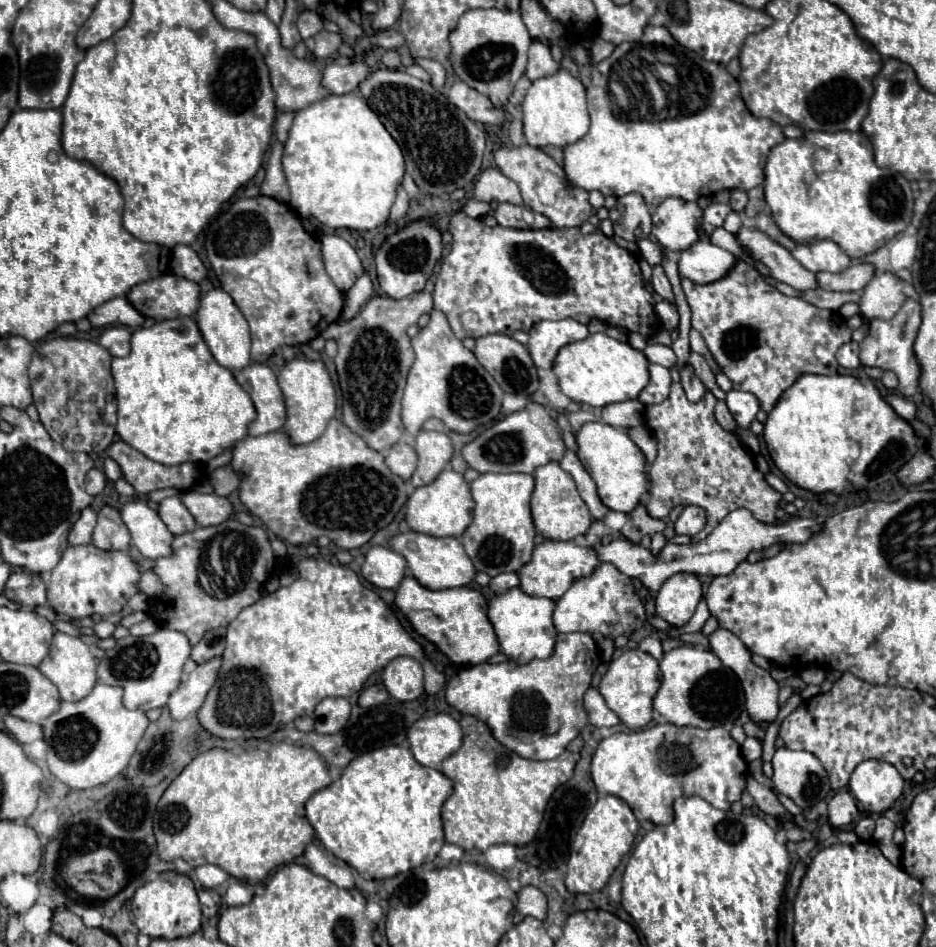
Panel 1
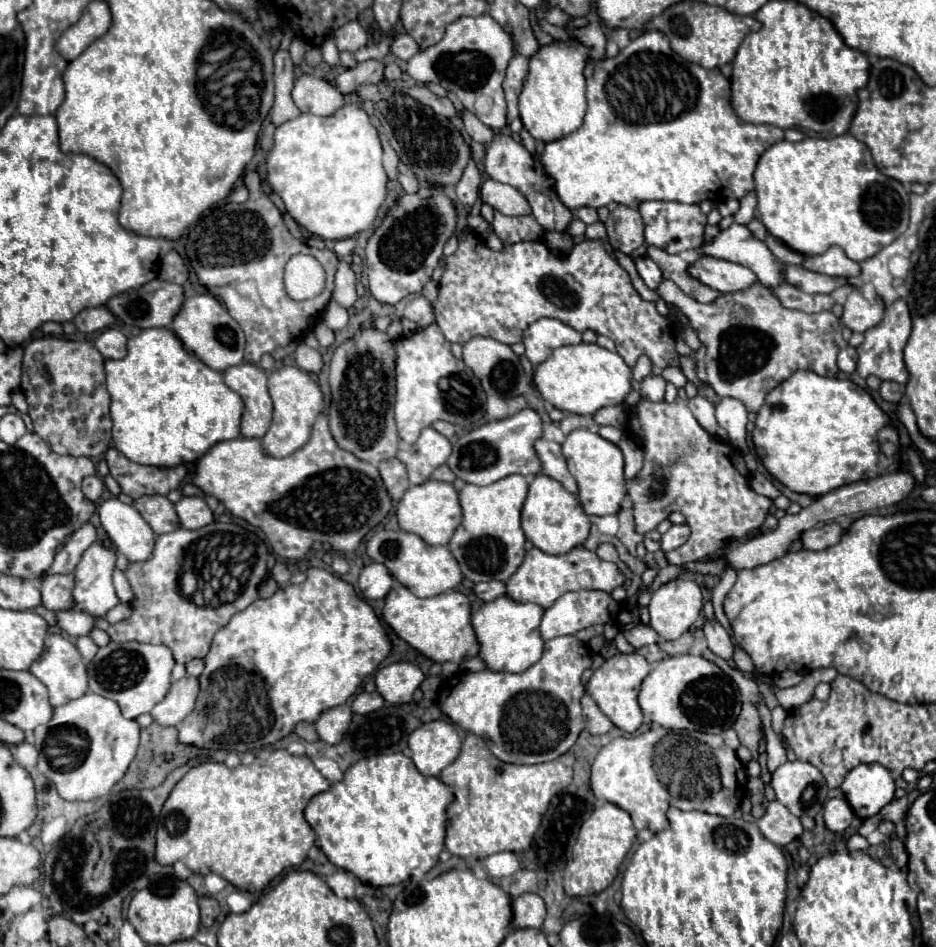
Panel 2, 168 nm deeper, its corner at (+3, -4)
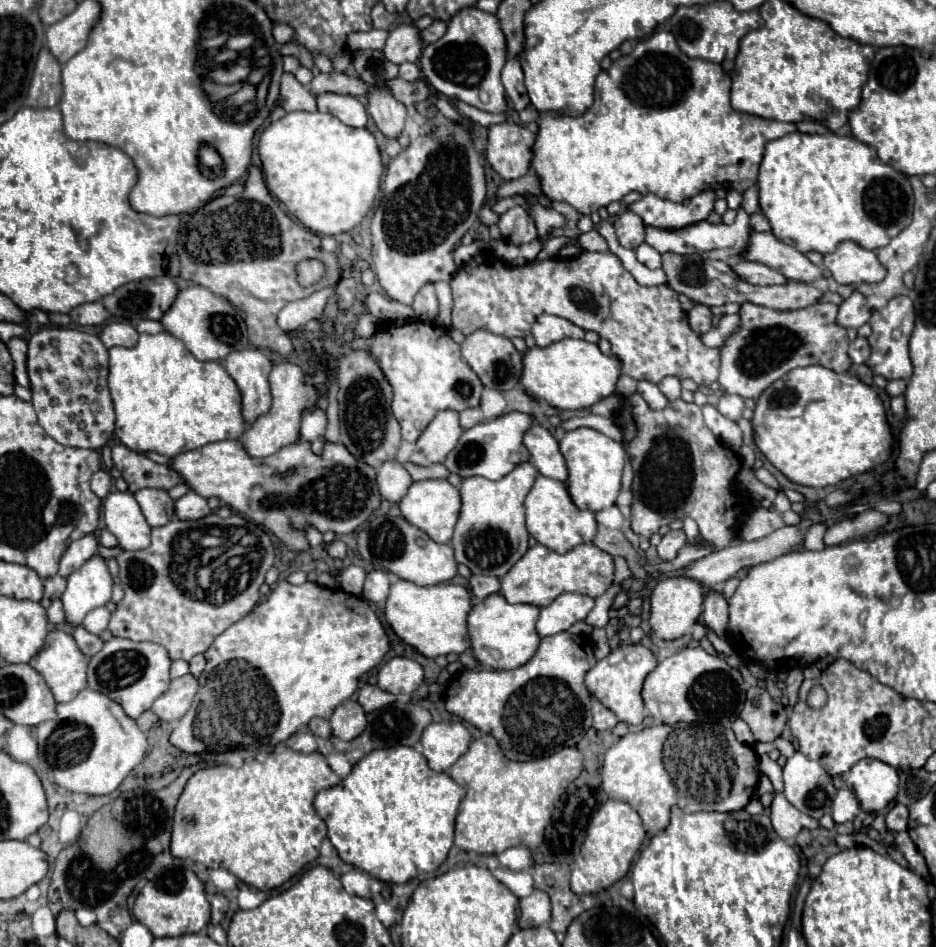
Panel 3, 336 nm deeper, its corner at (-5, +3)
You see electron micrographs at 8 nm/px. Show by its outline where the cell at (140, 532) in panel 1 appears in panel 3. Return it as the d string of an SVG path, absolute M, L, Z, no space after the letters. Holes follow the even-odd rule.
M114 491L104 501L104 521L108 531L118 539L126 551L138 551L148 547L152 527L144 519L140 505L130 491Z

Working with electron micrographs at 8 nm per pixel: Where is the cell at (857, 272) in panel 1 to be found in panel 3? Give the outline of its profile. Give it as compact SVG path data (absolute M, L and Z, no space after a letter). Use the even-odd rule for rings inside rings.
M752 233L750 247L744 255L750 261L760 261L784 277L802 283L814 283L824 277L824 271L808 261L806 255L796 251L794 247L778 241L772 233Z

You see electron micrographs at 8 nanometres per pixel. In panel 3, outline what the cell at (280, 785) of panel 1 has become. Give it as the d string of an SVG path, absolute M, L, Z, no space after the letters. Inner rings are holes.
M293 735L276 746L262 746L256 749L256 755L246 749L240 750L239 769L230 765L216 765L196 771L188 779L174 811L170 843L172 855L178 859L192 859L206 867L228 869L240 881L260 891L280 887L284 881L296 875L306 863L314 861L320 851L318 843L322 843L322 839L326 837L326 823L318 819L312 803L318 793L318 783L320 789L340 783L340 777L328 767L326 755L342 753L336 749L324 753L324 749L320 749L320 739L316 737L316 751L308 755L292 751L292 745L295 743Z

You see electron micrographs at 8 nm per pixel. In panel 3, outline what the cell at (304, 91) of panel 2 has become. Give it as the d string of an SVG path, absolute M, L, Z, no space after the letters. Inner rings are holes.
M324 93L324 95L316 95L316 103L318 103L318 111L332 113L350 127L366 127L366 121L368 121L366 109L352 95Z

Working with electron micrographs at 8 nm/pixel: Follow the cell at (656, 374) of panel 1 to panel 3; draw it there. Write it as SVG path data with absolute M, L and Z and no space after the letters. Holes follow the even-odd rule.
M664 377L664 379L658 383L658 389L660 389L670 401L674 401L674 399L680 397L680 391L682 391L680 379L676 379L676 377Z

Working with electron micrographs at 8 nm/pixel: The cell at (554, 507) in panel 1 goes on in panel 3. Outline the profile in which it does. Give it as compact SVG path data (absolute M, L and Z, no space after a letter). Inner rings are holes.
M538 475L528 497L526 497L526 527L528 533L548 549L556 553L566 553L568 549L588 543L596 535L596 517L592 511L578 509L572 499L568 499L568 487L562 481Z

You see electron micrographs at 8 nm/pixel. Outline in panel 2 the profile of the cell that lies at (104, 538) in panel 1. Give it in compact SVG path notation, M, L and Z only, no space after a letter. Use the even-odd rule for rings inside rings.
M94 542L82 556L74 570L74 608L88 612L90 616L104 616L118 604L118 596L112 584L112 572L116 562L116 550L104 548L102 542Z

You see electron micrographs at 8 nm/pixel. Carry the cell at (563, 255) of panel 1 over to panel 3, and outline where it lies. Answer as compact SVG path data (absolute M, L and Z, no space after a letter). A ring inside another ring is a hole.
M482 251L476 257L472 257L470 263L462 265L456 271L456 275L450 281L450 287L454 299L452 327L462 331L464 335L484 329L510 339L526 337L530 333L534 317L538 317L540 313L552 313L576 323L586 331L596 331L600 337L608 339L612 343L612 353L622 361L622 373L634 379L646 379L658 383L666 375L676 375L680 379L692 377L698 385L710 385L712 381L718 379L720 349L710 349L702 345L700 337L688 325L686 311L682 311L676 291L672 291L668 285L660 287L638 285L636 279L622 267L620 259L612 255L612 251L606 253L584 251L572 259L554 257L526 263L522 267L504 265L504 261L494 257L490 251Z

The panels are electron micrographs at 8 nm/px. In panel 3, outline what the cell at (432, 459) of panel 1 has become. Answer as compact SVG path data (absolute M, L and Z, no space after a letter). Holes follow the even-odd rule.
M440 411L424 429L420 439L414 443L414 453L410 455L410 463L420 467L444 463L448 451L456 447L460 435L462 427L458 425L458 413Z

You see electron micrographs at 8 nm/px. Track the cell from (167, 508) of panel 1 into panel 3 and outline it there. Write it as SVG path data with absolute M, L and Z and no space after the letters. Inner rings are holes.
M140 489L134 493L150 527L162 527L174 519L174 499L160 489Z

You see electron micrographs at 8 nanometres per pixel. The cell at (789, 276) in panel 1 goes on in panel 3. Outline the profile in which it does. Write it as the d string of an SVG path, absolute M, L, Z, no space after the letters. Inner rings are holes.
M744 209L737 210L736 221L732 225L712 225L708 221L700 221L696 225L690 225L680 231L662 231L656 227L646 227L646 243L654 247L658 253L698 253L704 259L720 259L726 261L728 257L740 257L740 251L744 251L744 243L748 243L748 235L752 235L750 217L744 213Z

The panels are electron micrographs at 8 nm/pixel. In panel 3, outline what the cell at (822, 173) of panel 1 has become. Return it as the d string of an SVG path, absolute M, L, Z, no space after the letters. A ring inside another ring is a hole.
M794 131L780 139L768 141L764 159L760 163L758 175L760 187L760 207L764 203L764 215L772 225L772 233L800 253L818 251L822 255L832 253L838 243L854 241L864 249L886 247L908 223L912 221L912 185L908 177L892 169L886 163L880 163L876 149L866 145L852 135L840 137L834 133L808 135Z

